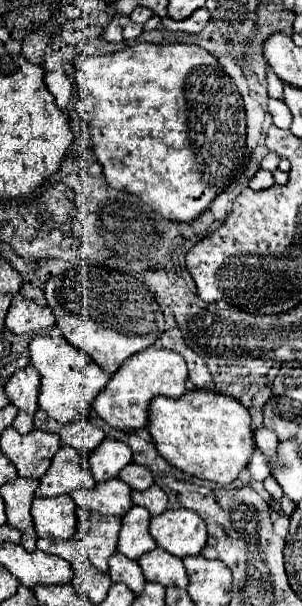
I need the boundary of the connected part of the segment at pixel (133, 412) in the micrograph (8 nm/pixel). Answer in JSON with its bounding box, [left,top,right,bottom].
[93,347,187,431]

